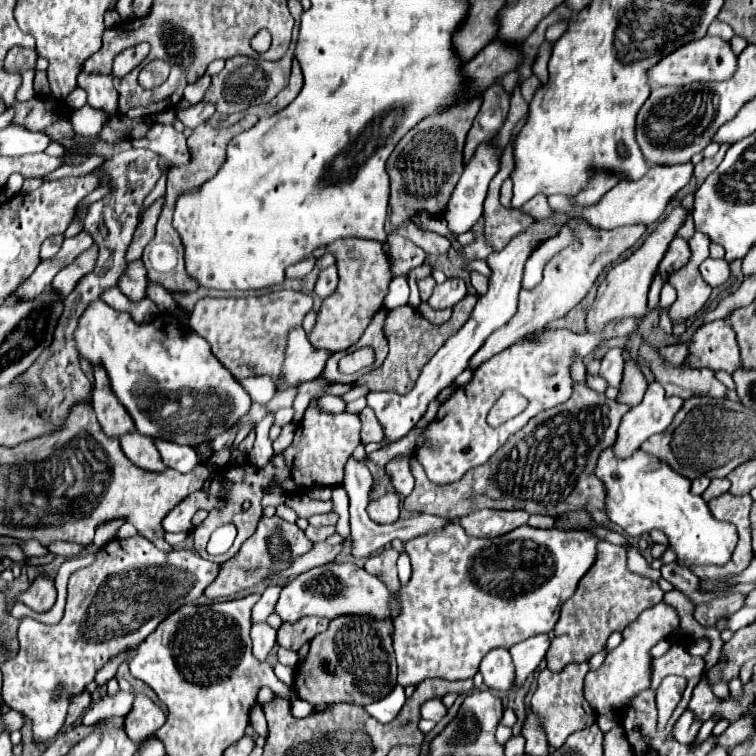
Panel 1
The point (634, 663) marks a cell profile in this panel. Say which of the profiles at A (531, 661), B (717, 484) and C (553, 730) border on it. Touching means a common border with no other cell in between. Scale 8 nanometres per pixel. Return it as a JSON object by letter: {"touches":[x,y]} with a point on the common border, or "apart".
{"A":"apart","B":"apart","C":{"touches":[584,694]}}

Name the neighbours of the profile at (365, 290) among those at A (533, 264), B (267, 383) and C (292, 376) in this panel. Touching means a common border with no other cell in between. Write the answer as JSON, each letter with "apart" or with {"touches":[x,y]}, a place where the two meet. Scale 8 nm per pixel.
{"A":"apart","B":"apart","C":{"touches":[314,346]}}

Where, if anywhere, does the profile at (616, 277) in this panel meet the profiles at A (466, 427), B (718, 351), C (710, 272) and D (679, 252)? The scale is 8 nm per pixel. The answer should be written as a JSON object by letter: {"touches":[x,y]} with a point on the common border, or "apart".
{"A":{"touches":[615,319]},"B":"apart","C":"apart","D":{"touches":[666,251]}}

